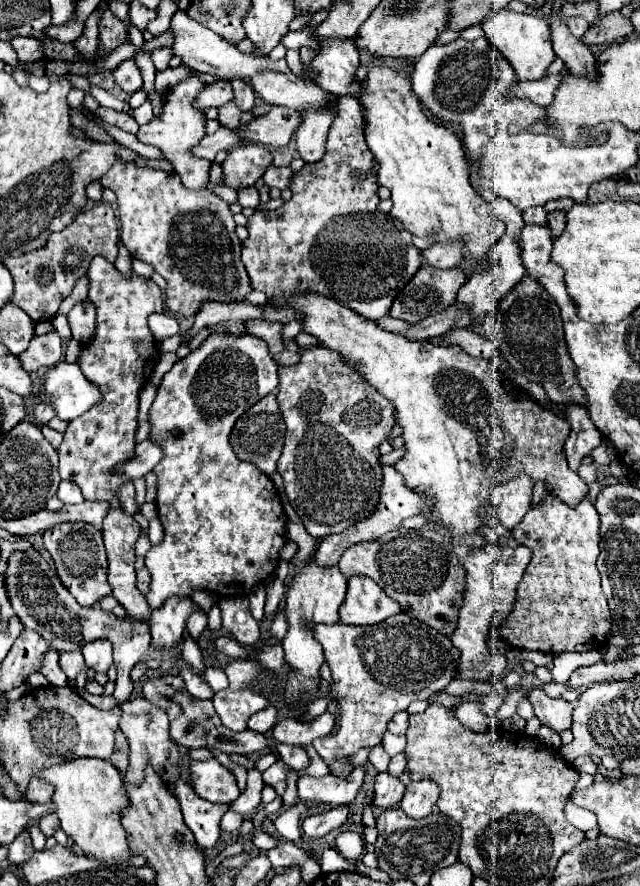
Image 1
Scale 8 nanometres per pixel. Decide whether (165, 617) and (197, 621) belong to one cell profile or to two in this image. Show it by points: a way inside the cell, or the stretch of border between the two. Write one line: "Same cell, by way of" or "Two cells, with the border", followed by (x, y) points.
Two cells, with the border (186, 629), (186, 623), (189, 619), (189, 616), (193, 612), (202, 611)

